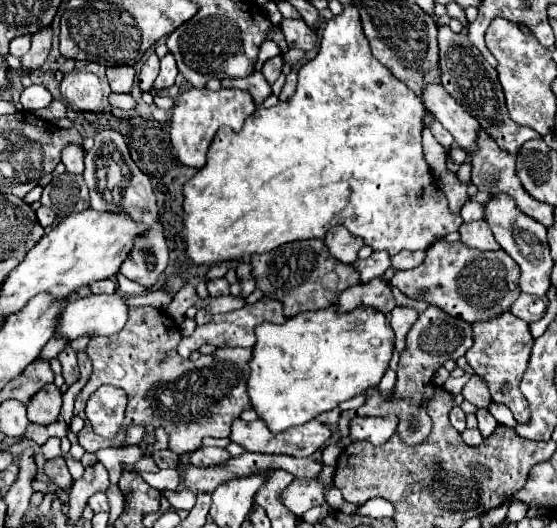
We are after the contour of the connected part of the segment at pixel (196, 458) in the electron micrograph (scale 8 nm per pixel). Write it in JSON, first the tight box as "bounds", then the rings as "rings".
{"bounds":[191,448,231,468],"rings":[[[199,448],[191,454],[191,464],[197,468],[209,468],[209,466],[225,464],[229,458],[231,456],[225,448]]]}

